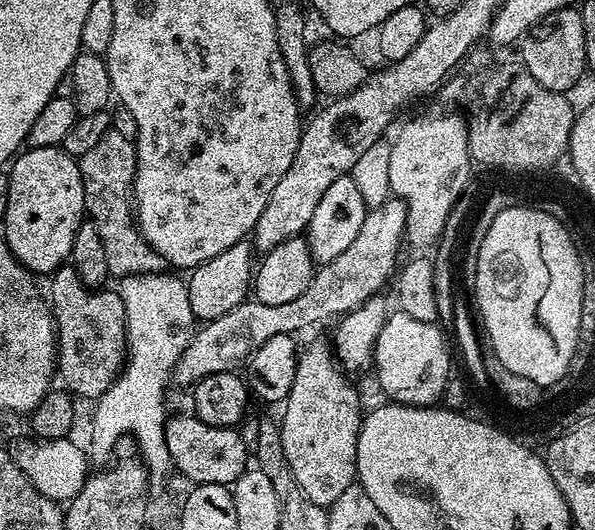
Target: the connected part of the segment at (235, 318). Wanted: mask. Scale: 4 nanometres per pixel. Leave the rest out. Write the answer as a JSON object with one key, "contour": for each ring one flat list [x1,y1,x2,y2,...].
{"contour":[[391,196,384,204,373,206,367,212,364,227,360,227,360,232,356,234,356,240,332,263,315,268,312,283,308,283,304,295,288,303,275,305,247,299,232,307,228,315,220,315,220,319,205,322,184,347,175,365,173,384,193,387,208,375,241,370,241,365,243,368,250,356,260,351,260,347,264,347,272,335,298,335,301,329,310,329,321,321,333,322,345,317,370,297,377,296,389,281,391,284,400,265,398,252,404,249,405,236,405,201]]}

